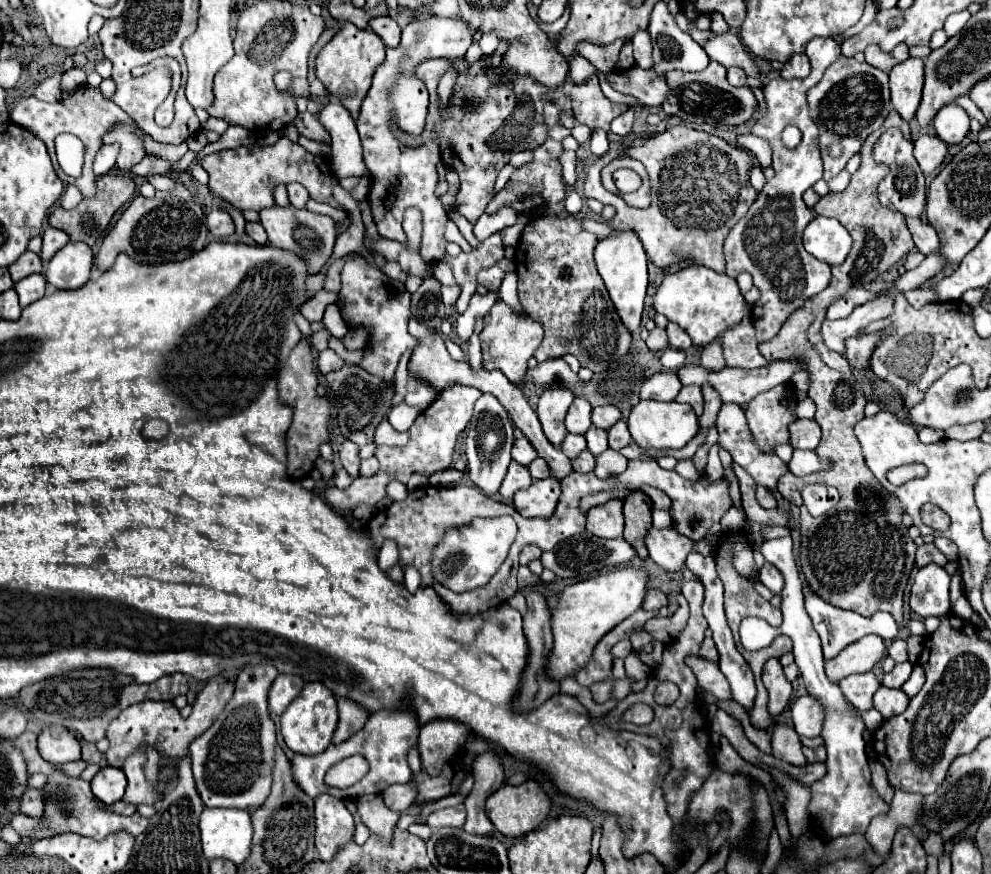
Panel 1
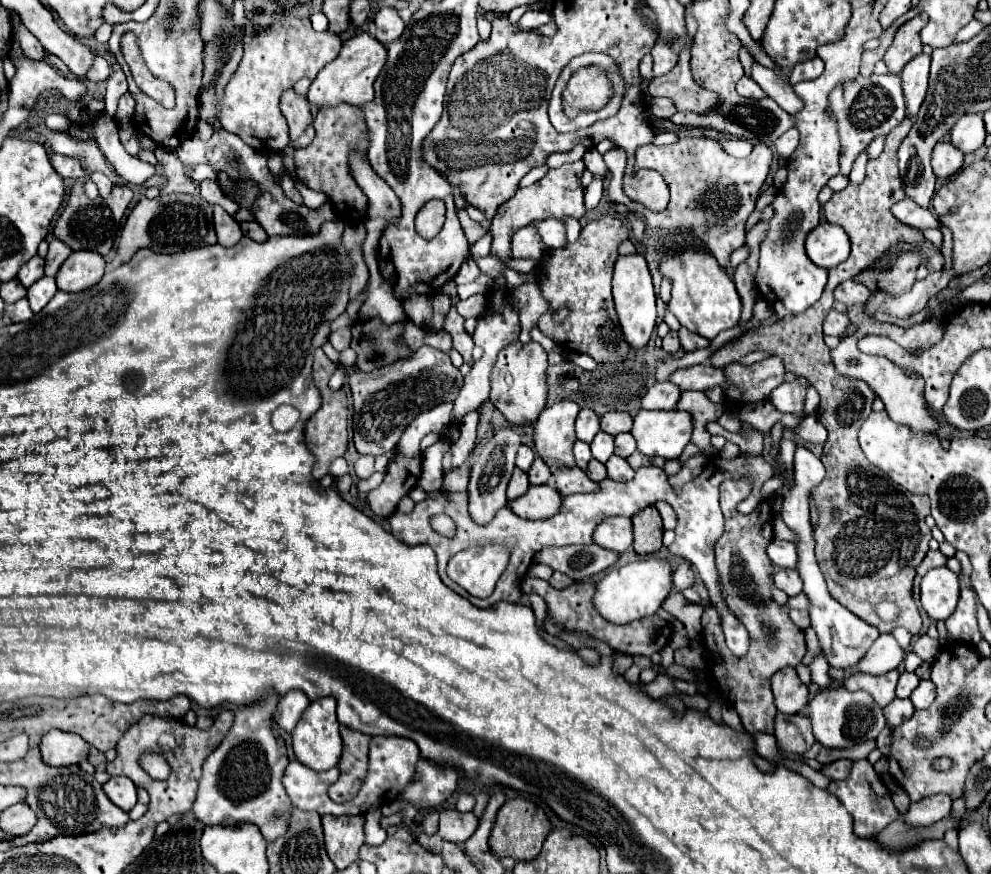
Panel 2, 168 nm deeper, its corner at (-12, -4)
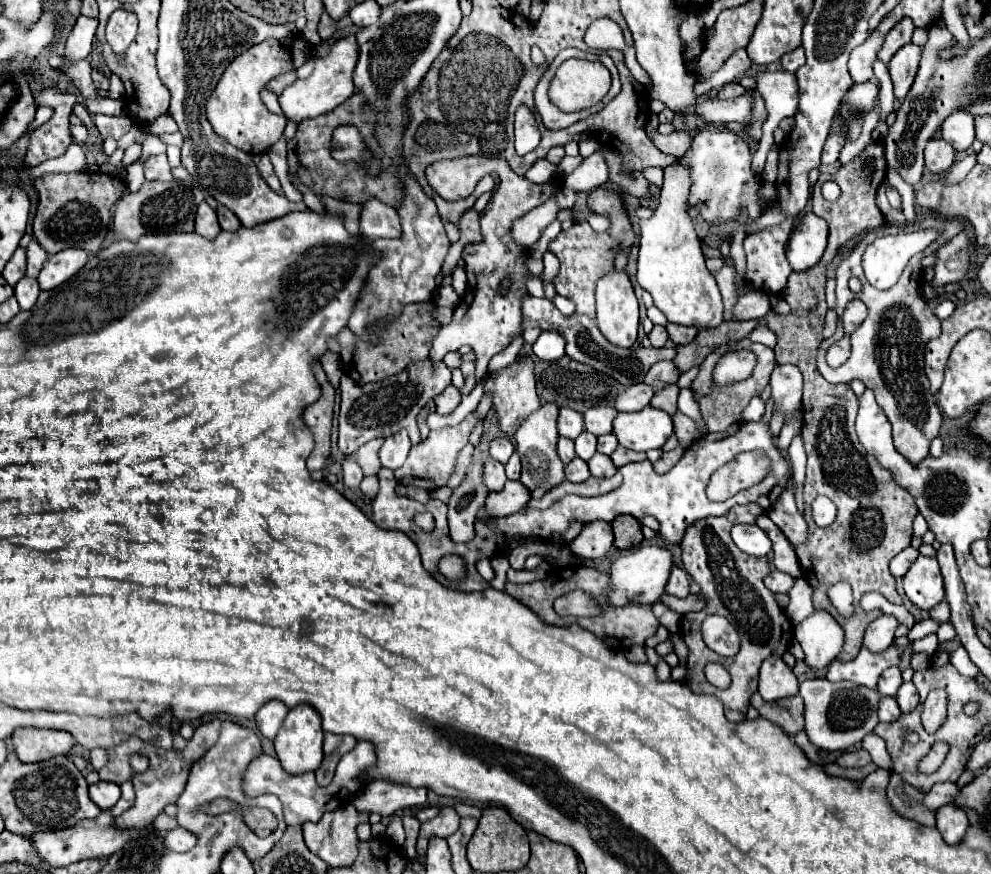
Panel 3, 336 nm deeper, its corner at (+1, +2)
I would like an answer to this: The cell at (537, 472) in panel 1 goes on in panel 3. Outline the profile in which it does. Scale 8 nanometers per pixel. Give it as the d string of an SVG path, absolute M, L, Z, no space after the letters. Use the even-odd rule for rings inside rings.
M513 453L509 457L509 461L505 463L505 473L507 473L507 479L519 479L519 475L521 475L521 461L519 461L517 453Z

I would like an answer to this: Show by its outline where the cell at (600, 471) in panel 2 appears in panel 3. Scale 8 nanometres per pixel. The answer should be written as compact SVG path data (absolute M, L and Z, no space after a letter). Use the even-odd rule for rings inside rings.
M575 457L569 465L565 465L565 477L567 477L567 481L571 481L571 483L583 483L585 479L591 477L591 473L589 473L587 463L581 461L579 457Z

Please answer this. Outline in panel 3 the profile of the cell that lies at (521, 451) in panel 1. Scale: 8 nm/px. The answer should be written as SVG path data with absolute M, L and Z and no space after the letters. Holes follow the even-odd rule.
M507 437L493 439L491 441L491 447L489 447L489 455L493 459L497 459L499 463L505 463L513 455L513 451L515 451L515 447L513 447L513 443Z

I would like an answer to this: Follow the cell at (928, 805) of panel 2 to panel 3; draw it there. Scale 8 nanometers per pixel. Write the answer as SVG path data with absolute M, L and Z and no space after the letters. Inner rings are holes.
M937 783L925 795L925 807L929 807L931 811L937 811L941 805L947 805L947 803L955 801L959 791L961 789L957 787L957 783Z

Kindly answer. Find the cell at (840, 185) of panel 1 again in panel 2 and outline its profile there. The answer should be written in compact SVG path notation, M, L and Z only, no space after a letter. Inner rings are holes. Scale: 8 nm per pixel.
M866 151L856 159L856 163L854 163L854 167L852 167L852 173L850 173L850 183L852 185L860 185L862 181L864 181L864 177L866 177L866 163L868 163L868 159L866 159Z

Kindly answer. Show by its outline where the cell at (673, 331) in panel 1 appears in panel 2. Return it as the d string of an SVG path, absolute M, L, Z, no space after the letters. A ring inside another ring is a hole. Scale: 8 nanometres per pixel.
M680 327L678 333L680 333L680 343L682 343L684 351L696 351L696 349L704 349L704 347L710 345L708 339L702 339L700 335L688 331L686 327Z

